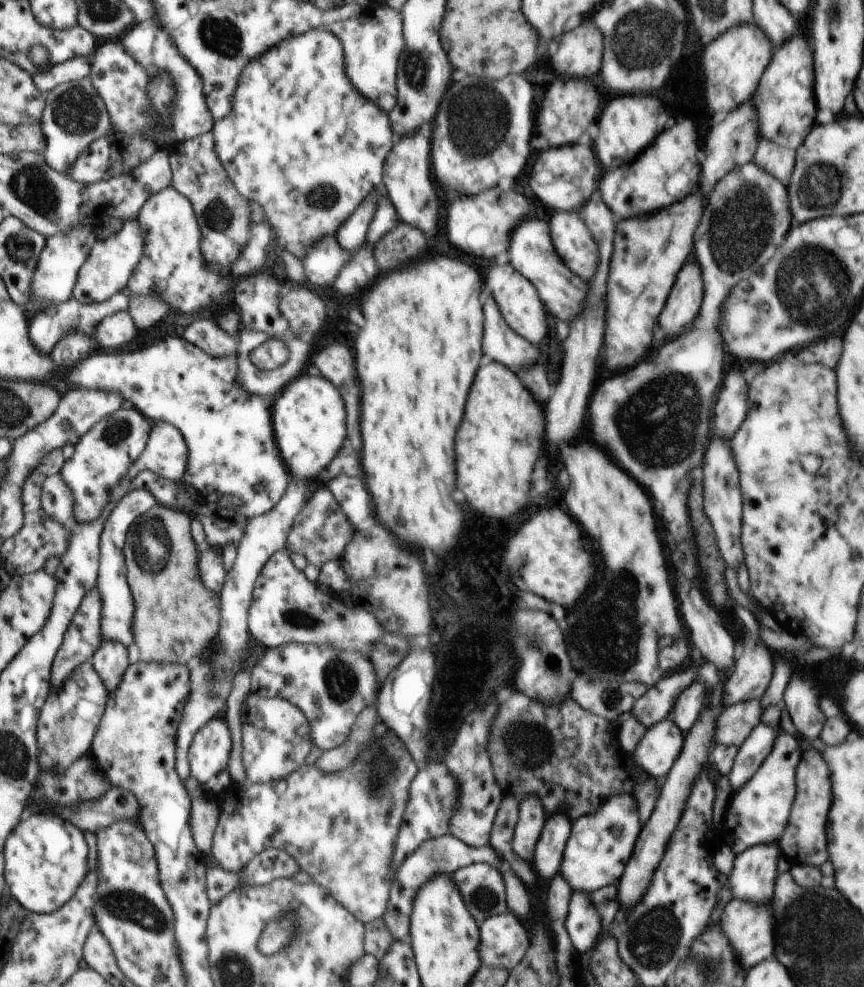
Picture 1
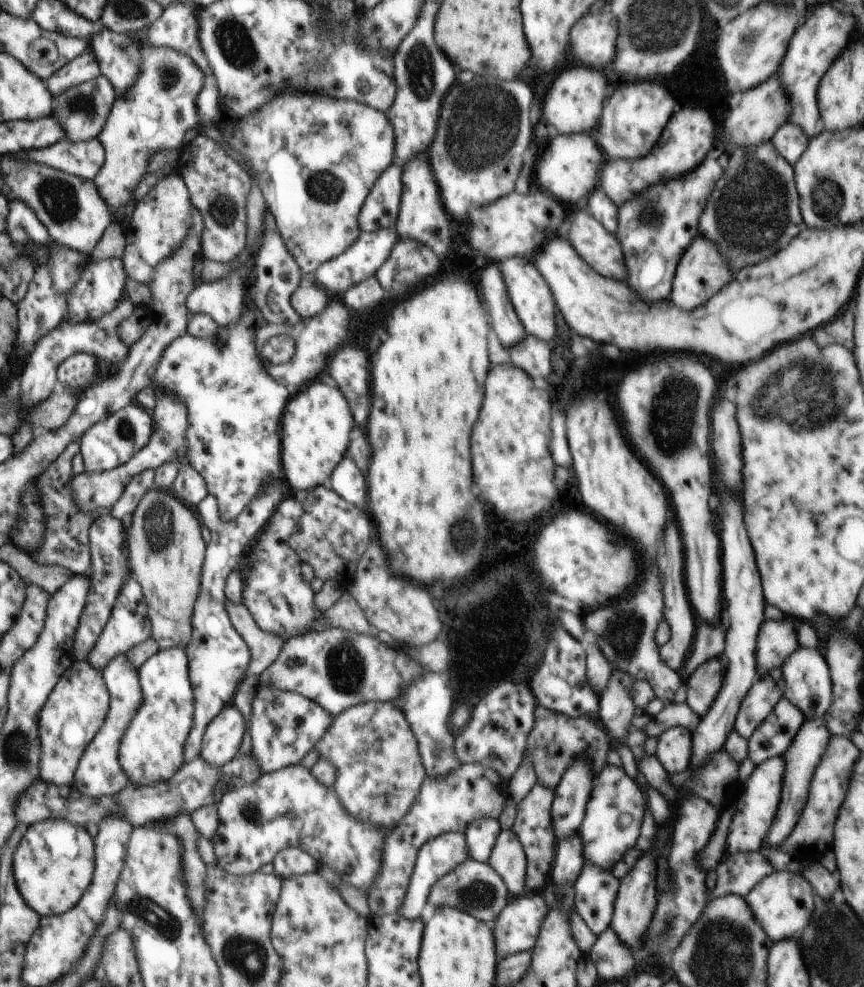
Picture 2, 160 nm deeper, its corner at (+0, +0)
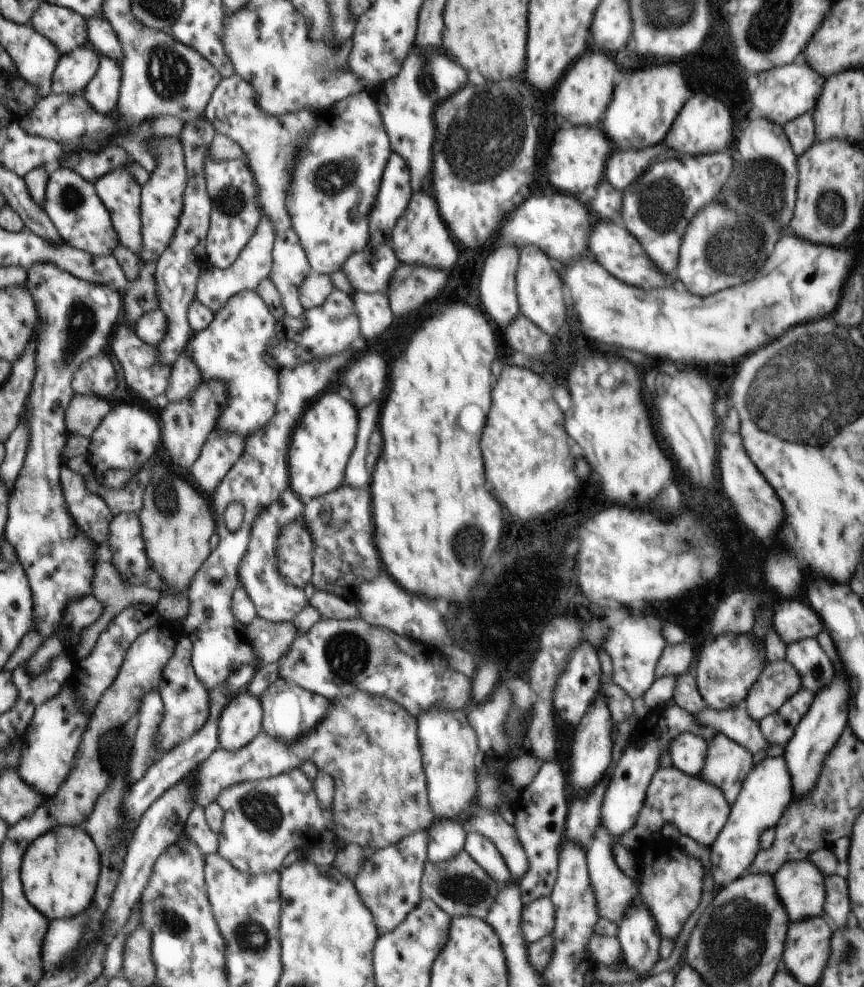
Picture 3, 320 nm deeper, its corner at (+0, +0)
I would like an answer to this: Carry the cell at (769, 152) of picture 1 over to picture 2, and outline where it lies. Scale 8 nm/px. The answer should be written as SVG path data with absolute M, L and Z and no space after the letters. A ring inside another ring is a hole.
M792 121L780 126L771 138L777 153L782 155L792 166L798 162L806 150L809 140L807 134L803 133L803 130Z

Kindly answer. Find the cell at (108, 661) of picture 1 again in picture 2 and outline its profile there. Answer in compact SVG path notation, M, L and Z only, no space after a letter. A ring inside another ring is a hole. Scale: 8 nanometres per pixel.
M120 654L112 659L101 673L109 692L109 709L102 728L84 750L73 778L74 788L88 798L115 795L130 785L129 778L120 764L118 751L127 727L143 703L143 690L137 670L127 659L126 654Z

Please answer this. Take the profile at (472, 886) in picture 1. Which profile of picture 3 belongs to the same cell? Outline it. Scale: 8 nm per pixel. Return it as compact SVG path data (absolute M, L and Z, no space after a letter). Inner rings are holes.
M462 849L456 856L439 863L426 862L421 878L421 892L431 898L451 917L473 916L486 921L490 907L497 897L500 884L494 882L471 856Z

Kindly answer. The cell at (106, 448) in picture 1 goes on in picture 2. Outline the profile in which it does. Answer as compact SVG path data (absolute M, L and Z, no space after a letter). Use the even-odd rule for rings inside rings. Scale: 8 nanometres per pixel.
M133 403L114 412L114 414L110 414L106 420L97 422L85 430L79 438L85 472L101 473L128 462L134 454L150 442L155 431L154 426L155 422L151 412Z

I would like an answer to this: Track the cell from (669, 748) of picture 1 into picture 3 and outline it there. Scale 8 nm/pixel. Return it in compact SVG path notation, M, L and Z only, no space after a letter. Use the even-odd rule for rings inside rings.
M679 734L670 743L670 756L673 766L690 776L699 776L705 765L707 743L698 735Z

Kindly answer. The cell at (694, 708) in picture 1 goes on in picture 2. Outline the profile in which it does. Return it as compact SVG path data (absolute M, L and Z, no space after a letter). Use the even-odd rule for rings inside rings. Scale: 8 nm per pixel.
M712 658L702 666L698 666L686 684L688 706L703 717L716 700L722 680L724 680L724 666L718 658Z

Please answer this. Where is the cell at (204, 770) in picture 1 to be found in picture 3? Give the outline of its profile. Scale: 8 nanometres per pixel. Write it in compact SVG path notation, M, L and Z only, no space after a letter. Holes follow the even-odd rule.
M246 690L231 694L218 721L220 748L238 750L262 732L263 708L259 698Z

